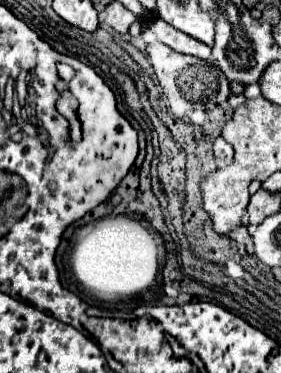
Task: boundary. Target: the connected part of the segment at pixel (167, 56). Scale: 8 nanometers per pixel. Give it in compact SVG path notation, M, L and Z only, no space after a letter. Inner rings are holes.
M162 42L148 44L148 60L154 66L162 92L166 94L166 98L170 102L170 110L178 118L186 118L190 110L198 110L198 108L206 110L206 104L218 106L218 104L226 102L228 96L232 94L230 82L228 82L228 78L224 78L222 70L216 70L216 66L212 66L210 62L200 60L196 56L174 52L172 48L168 48Z

